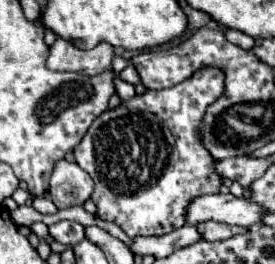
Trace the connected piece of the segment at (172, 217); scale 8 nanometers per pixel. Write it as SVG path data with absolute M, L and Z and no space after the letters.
M214 66L196 70L188 80L164 88L134 94L130 100L120 102L118 108L104 110L88 128L86 136L76 144L76 164L94 180L90 200L96 204L96 216L118 224L130 238L134 236L162 236L186 224L184 208L188 200L204 194L218 194L222 176L216 172L216 160L202 142L202 120L206 108L224 94L224 72Z

